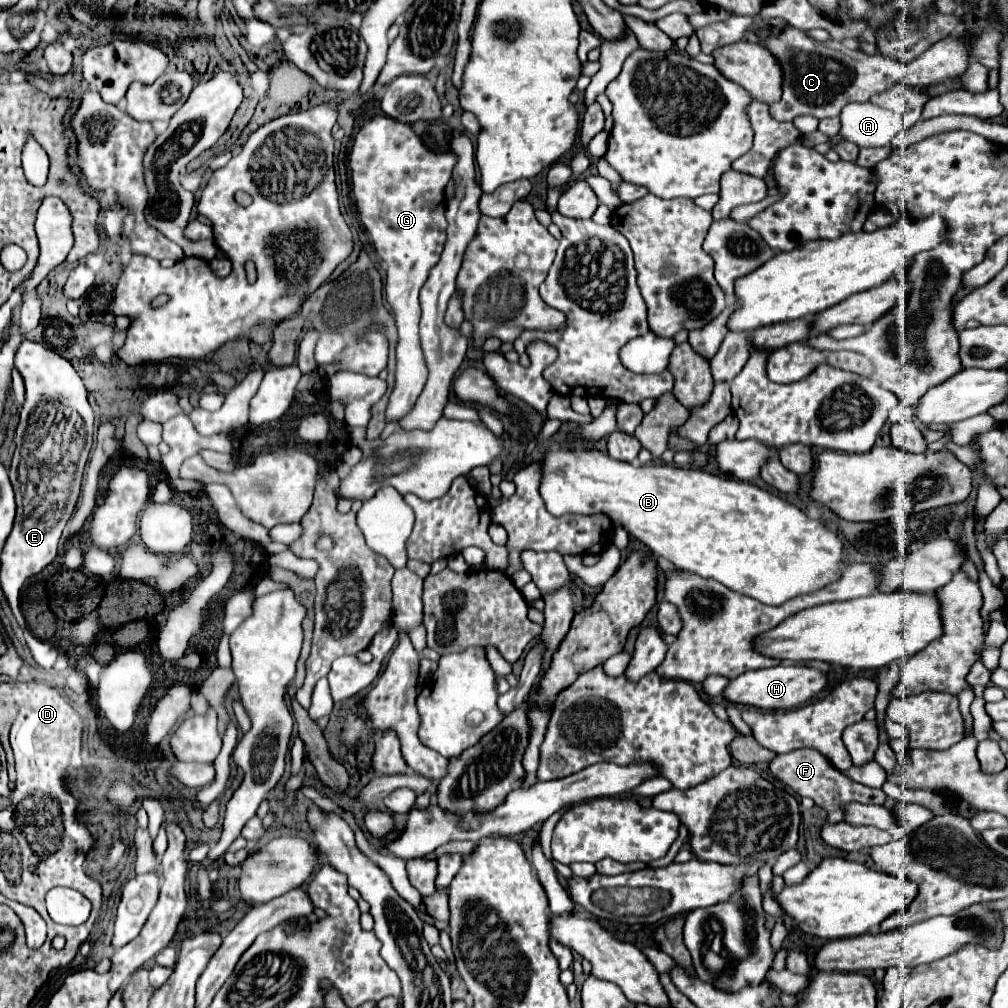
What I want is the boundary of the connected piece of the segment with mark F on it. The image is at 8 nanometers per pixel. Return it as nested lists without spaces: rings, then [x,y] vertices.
[[[800,748],[788,754],[780,754],[770,762],[770,772],[784,784],[788,784],[794,792],[800,796],[812,798],[818,806],[830,810],[836,810],[842,804],[848,802],[862,802],[862,804],[880,804],[880,788],[870,788],[864,784],[858,784],[850,778],[846,778],[840,770],[836,770],[820,752],[814,748]]]

